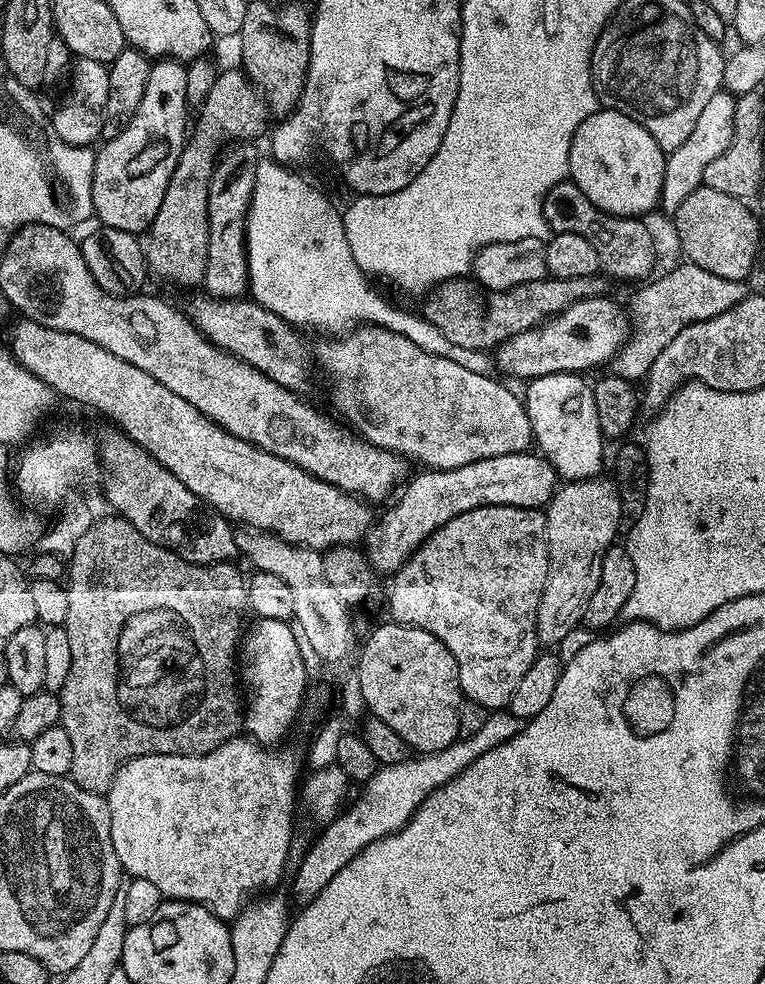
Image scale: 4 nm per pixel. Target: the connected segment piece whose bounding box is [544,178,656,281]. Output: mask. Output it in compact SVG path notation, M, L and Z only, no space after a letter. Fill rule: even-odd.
M565 178L562 183L553 186L546 194L544 217L552 227L553 233L565 232L585 236L594 246L594 250L598 250L601 269L605 273L608 271L614 279L643 281L653 275L652 267L656 264L656 248L652 245L652 232L644 225L645 221L634 216L612 216L608 212L598 210L598 206L594 206L594 202L590 202L590 198L586 198L586 194L582 194L582 190L578 190L578 186L572 183L571 179Z

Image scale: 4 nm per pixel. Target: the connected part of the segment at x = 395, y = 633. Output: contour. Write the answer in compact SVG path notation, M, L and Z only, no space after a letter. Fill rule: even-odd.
M387 623L369 634L355 661L354 682L362 690L365 709L382 718L394 734L407 742L409 749L420 754L442 750L460 736L458 706L462 693L454 654L426 630Z

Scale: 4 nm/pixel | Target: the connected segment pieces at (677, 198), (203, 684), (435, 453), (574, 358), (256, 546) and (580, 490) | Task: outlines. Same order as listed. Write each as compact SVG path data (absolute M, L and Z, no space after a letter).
M721 90L706 102L702 114L698 114L698 122L694 122L694 130L682 146L678 146L673 152L667 153L664 161L664 178L662 180L662 194L660 195L659 207L665 208L668 214L675 214L678 206L686 202L689 194L694 194L696 188L704 183L706 166L730 146L734 138L734 112L736 110L736 96L727 90Z
M116 514L109 515L105 520L94 520L90 530L77 541L76 550L66 568L67 613L66 622L62 626L66 630L66 638L70 638L70 678L66 678L66 686L62 686L58 693L59 727L66 730L70 738L70 747L74 750L70 779L82 790L101 794L107 793L117 770L128 760L154 754L201 756L210 750L218 750L226 742L241 735L244 728L244 712L242 700L240 704L241 689L238 687L238 645L242 640L240 623L243 622L244 612L246 616L248 608L246 576L235 568L235 563L192 564L183 560L175 551L162 545L151 544L130 521Z
M361 326L347 333L343 338L328 338L325 341L325 344L320 348L320 356L318 352L318 360L319 363L320 360L324 363L325 370L332 375L333 402L353 420L353 422L351 421L353 425L368 423L358 428L359 435L379 448L384 448L387 452L397 453L409 461L417 460L420 466L425 469L435 470L437 468L458 468L482 458L526 452L533 447L534 437L530 418L527 416L525 401L513 396L507 383L500 381L499 384L492 376L474 374L474 370L466 370L463 366L458 366L458 362L450 362L450 358L438 358L434 354L426 354L426 350L422 350L417 344L410 342L410 338L406 338L402 334L394 334L389 328Z
M611 295L591 296L579 300L564 312L551 316L537 328L516 334L494 352L494 364L504 371L505 377L517 376L525 382L542 375L562 374L563 372L588 374L599 364L607 365L628 341L630 316L610 298Z
M244 530L242 534L240 532L238 543L239 551L244 556L245 554L248 555L249 562L253 564L251 566L253 569L278 574L278 578L282 578L282 582L286 582L286 586L290 586L290 590L294 593L295 623L310 638L310 643L314 646L318 658L328 666L330 664L340 664L343 660L350 659L349 661L351 661L354 656L354 648L352 652L352 620L348 617L350 608L349 605L342 602L342 598L338 598L334 586L330 586L330 581L326 578L323 555L317 549L306 548L298 544L287 544L280 537L259 530Z
M599 476L588 480L580 480L561 485L552 501L546 506L548 521L548 581L538 606L536 619L536 638L541 645L558 646L570 630L581 627L584 611L588 608L594 590L598 590L598 582L602 578L602 558L606 558L606 550L617 543L616 531L622 521L620 507L620 490L617 483L607 476Z

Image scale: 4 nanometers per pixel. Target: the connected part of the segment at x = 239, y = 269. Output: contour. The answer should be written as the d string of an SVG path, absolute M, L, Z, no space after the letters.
M236 142L225 147L217 159L208 187L210 242L202 288L207 295L216 296L219 300L239 300L248 292L248 247L244 239L248 229L248 211L254 194L254 178L258 174L258 162L262 159L261 153L256 153L256 147L252 142Z

